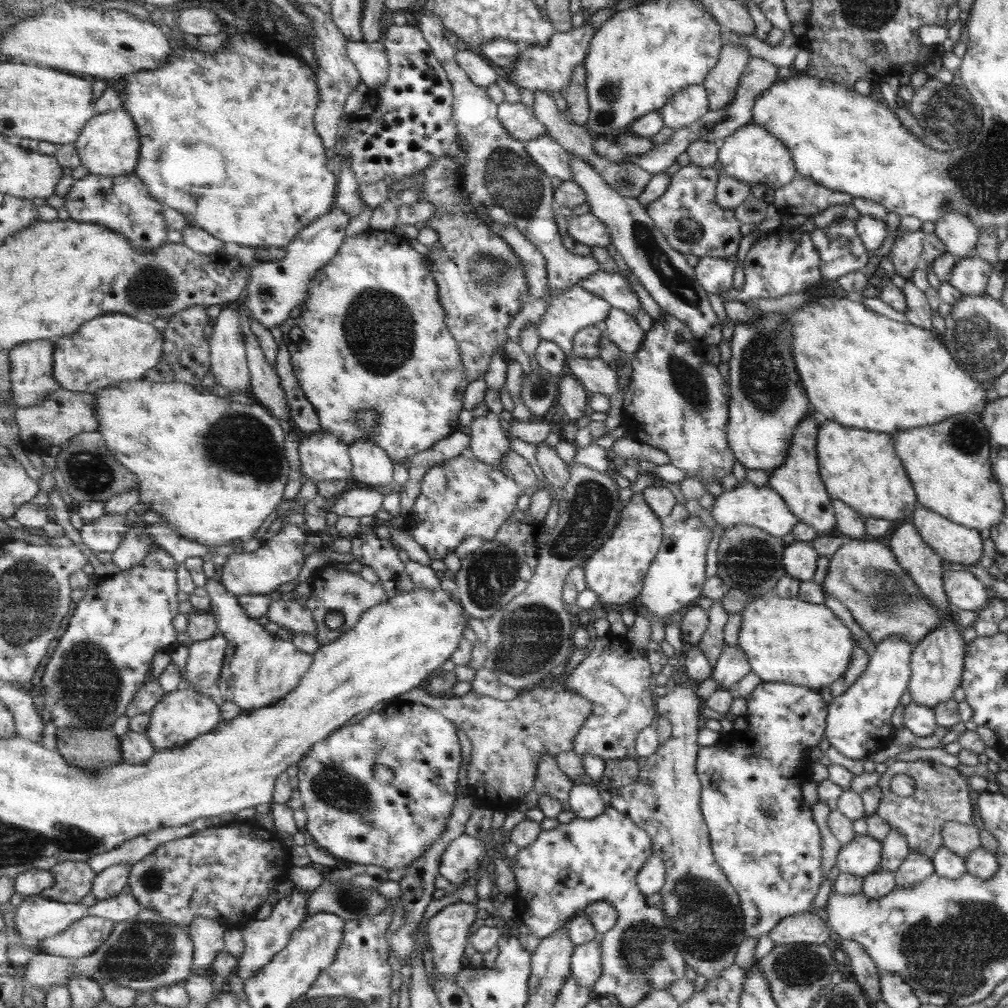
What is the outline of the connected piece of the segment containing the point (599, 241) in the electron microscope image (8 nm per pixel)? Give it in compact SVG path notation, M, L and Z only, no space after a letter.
M592 212L582 215L571 215L568 218L567 232L579 244L607 248L612 244L612 235L607 225Z

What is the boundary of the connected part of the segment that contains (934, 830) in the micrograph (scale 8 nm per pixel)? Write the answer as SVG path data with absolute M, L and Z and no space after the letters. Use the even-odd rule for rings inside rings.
M922 759L904 762L894 761L887 766L877 779L876 785L881 790L881 800L874 812L881 817L890 829L903 835L908 849L925 855L929 860L942 845L940 830L947 821L973 825L971 819L971 800L969 800L968 779L962 777L954 768L941 762ZM895 774L906 774L915 782L911 796L896 796L889 789L889 781Z

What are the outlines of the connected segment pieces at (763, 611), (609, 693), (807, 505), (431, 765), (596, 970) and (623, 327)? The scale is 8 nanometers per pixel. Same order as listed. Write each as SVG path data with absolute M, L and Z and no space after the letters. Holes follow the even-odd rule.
M774 593L756 597L741 612L737 648L745 654L751 672L761 681L803 686L819 691L841 678L848 669L853 639L845 625L824 605L794 598L780 598Z
M607 634L596 638L595 646L564 680L566 686L593 702L593 714L576 736L574 751L580 755L596 754L604 760L636 759L640 732L655 724L654 673L651 664L627 636Z
M807 409L806 415L794 426L790 434L789 446L787 446L785 460L768 473L768 486L771 487L787 506L787 510L797 518L797 522L803 522L813 528L818 535L827 535L836 527L833 510L829 504L829 496L823 488L820 474L817 468L815 438L818 424L813 419L813 410Z
M395 703L383 710L370 713L358 723L354 723L337 729L322 741L316 742L312 749L297 763L298 787L297 790L301 794L304 805L302 810L306 813L307 822L304 833L310 835L313 841L317 843L321 849L327 850L334 858L348 860L351 864L367 863L376 864L383 868L393 870L393 868L407 868L413 864L436 840L440 840L448 828L448 822L452 818L454 806L456 806L457 790L459 788L459 768L461 768L461 744L459 744L459 736L457 736L457 723L448 719L441 711L433 710L430 706L421 703ZM382 764L389 766L395 773L393 782L383 784L375 776L375 765Z
M591 941L576 946L572 958L572 974L580 982L579 986L594 991L595 983L603 974L602 944Z
M613 307L611 314L604 322L606 336L630 357L634 355L643 344L646 330L643 330L635 321L633 316L625 310Z

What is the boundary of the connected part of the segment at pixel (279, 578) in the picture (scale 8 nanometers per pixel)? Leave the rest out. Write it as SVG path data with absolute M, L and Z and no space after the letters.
M293 525L284 528L275 527L271 537L262 542L254 552L229 555L221 572L221 581L225 588L238 598L249 594L268 596L270 592L277 591L281 584L295 581L301 568L305 566L303 547L307 542L306 537L307 533L304 530Z

